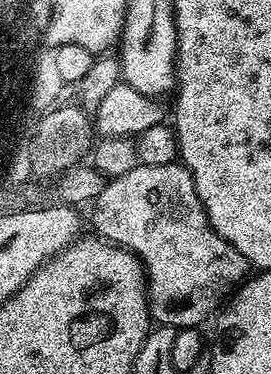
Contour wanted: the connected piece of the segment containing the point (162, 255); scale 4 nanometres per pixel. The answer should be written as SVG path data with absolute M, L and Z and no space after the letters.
M175 161L168 165L139 165L134 167L128 173L124 173L120 177L109 180L106 188L97 195L92 201L94 207L94 227L99 236L108 243L113 243L116 247L122 247L126 251L138 256L142 261L143 267L146 269L146 277L148 280L148 298L150 300L150 317L155 324L163 327L172 327L181 329L183 327L201 328L202 322L213 316L231 298L232 292L247 278L248 264L246 258L240 253L240 249L236 249L228 241L224 241L224 237L220 237L220 233L216 233L216 229L212 229L212 225L208 221L208 213L204 209L204 205L200 201L200 197L196 193L196 185L192 181L192 173L181 162Z

